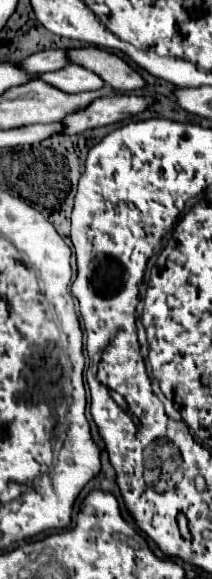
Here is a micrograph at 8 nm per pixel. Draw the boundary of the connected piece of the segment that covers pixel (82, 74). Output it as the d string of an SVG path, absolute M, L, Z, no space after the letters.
M67 65L67 69L51 71L41 77L41 81L47 81L49 85L55 85L57 89L63 89L67 93L81 93L81 91L95 91L105 87L103 79L99 79L97 73L83 69L81 65Z

